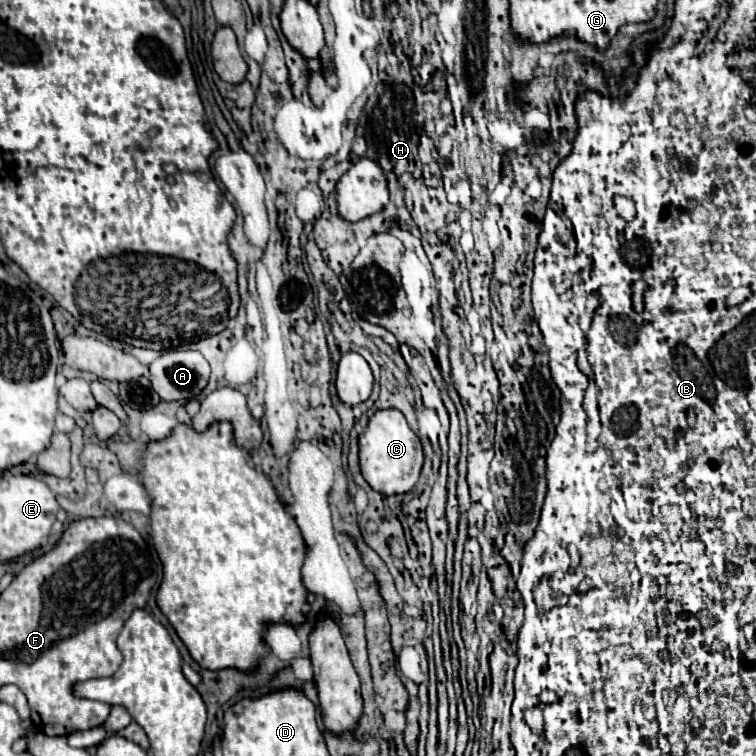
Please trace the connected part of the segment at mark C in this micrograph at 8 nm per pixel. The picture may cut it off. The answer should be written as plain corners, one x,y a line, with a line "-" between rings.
385,409
385,411
377,411
369,419
365,433
359,437
359,461
365,481
375,491
387,497
403,495
409,493
419,479
423,467
423,447
419,437
405,421
403,413
397,409

